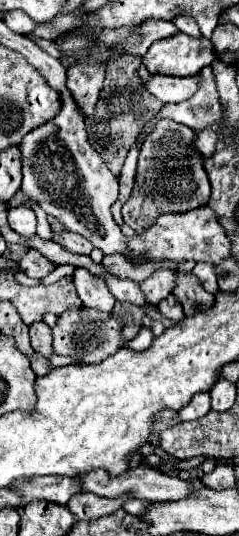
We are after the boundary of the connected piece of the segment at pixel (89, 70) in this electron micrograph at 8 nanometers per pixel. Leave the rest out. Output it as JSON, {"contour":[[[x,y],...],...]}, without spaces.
{"contour":[[[76,62],[74,66],[68,68],[68,90],[72,92],[80,112],[84,116],[90,116],[94,112],[96,100],[98,100],[98,92],[102,88],[104,82],[104,66],[94,66],[92,62]]]}

